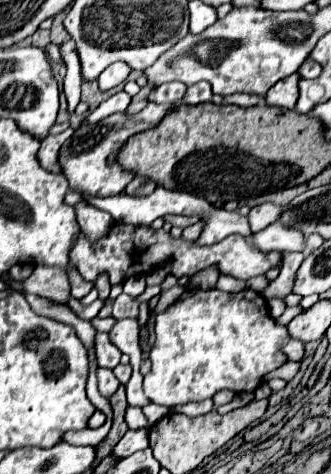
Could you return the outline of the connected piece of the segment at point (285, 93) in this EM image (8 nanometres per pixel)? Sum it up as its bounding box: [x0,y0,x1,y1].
[265,74,299,110]

